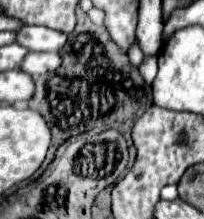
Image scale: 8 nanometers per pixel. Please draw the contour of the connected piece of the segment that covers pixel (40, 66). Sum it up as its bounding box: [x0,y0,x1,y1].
[19,53,61,77]

